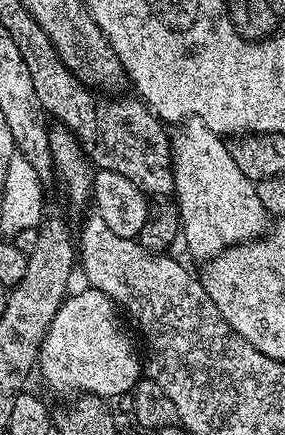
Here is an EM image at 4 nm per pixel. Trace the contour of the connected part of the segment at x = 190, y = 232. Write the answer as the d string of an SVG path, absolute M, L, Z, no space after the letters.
M187 119L182 122L179 134L174 134L171 137L171 166L175 175L175 192L173 194L174 200L179 207L179 223L181 226L181 241L187 244L187 249L196 257L200 263L206 263L214 258L221 256L227 249L232 249L234 245L242 245L249 241L262 238L264 236L263 228L269 222L269 215L265 211L265 207L261 207L261 199L257 199L257 191L255 190L255 182L250 181L241 170L237 168L237 163L233 163L233 155L231 154L228 142L222 136L213 131L209 131L209 127L205 127L205 123L198 119Z

